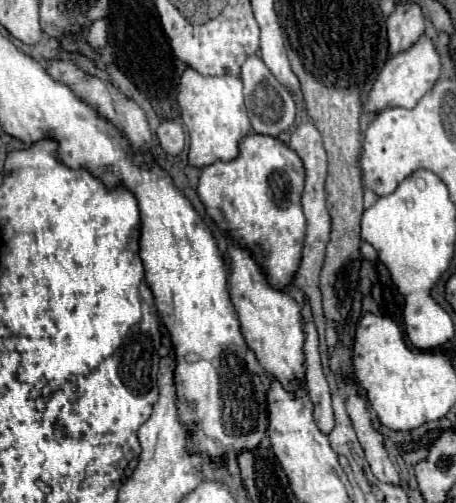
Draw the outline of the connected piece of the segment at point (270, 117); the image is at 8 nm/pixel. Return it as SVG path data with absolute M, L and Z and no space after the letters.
M249 56L241 66L241 82L245 94L245 106L255 134L277 138L281 132L289 130L295 122L295 102L293 96L271 76L267 66L259 56Z

